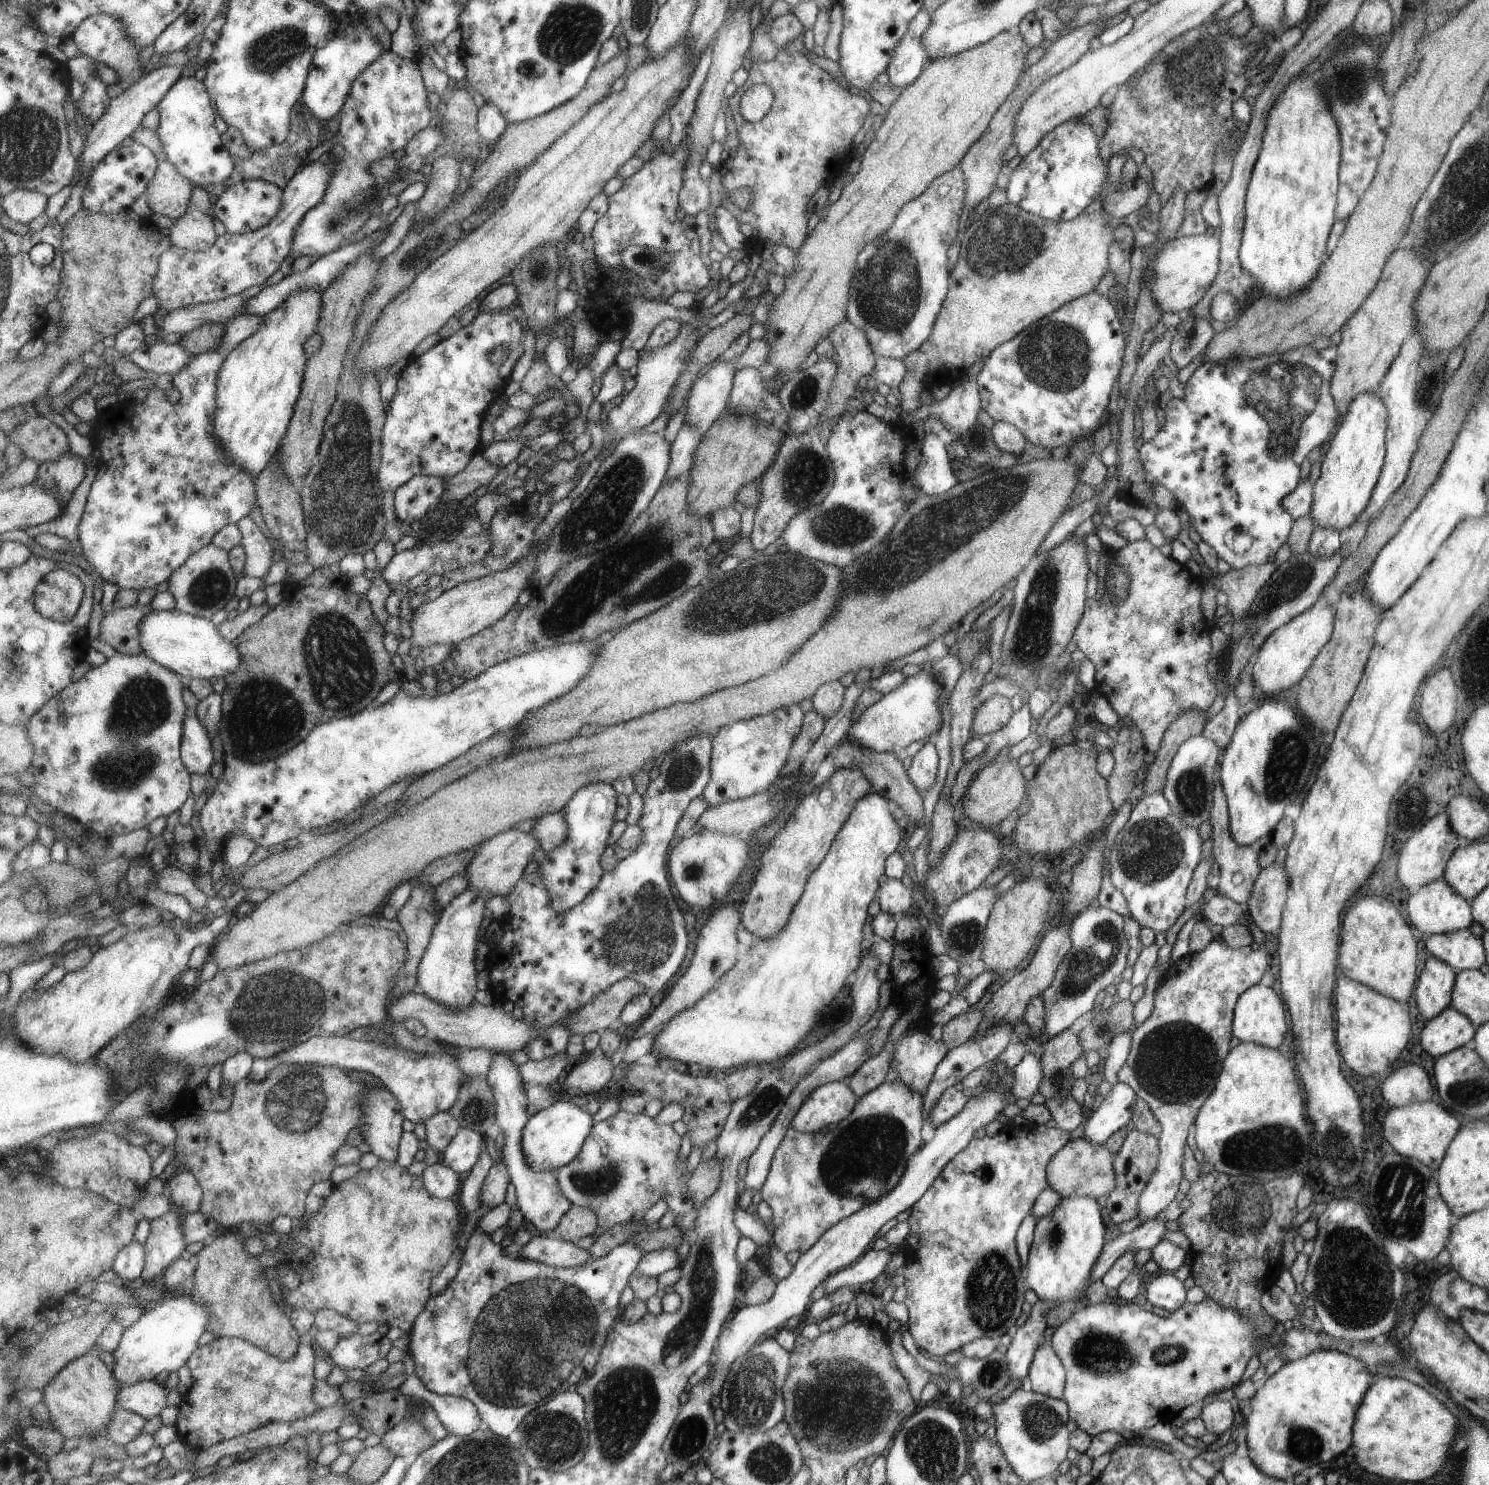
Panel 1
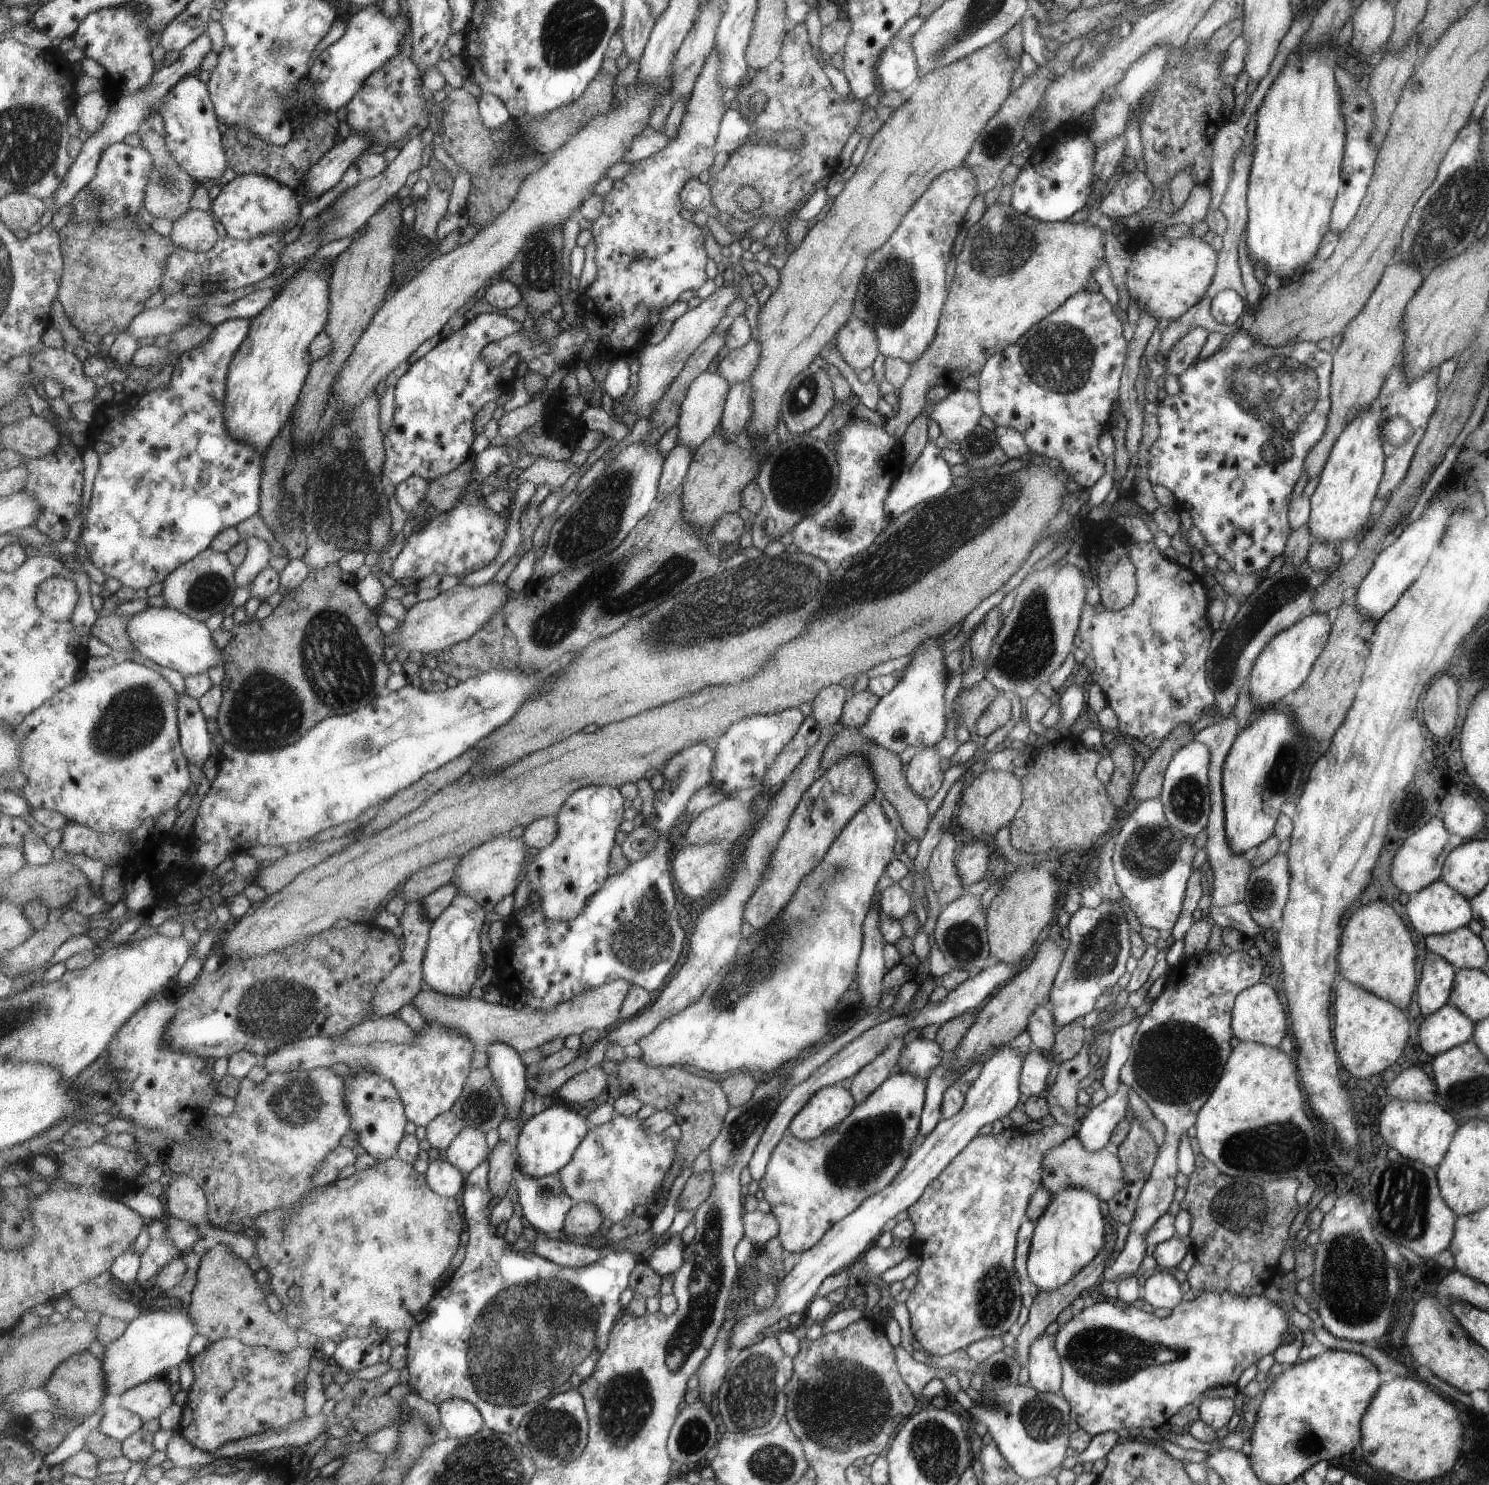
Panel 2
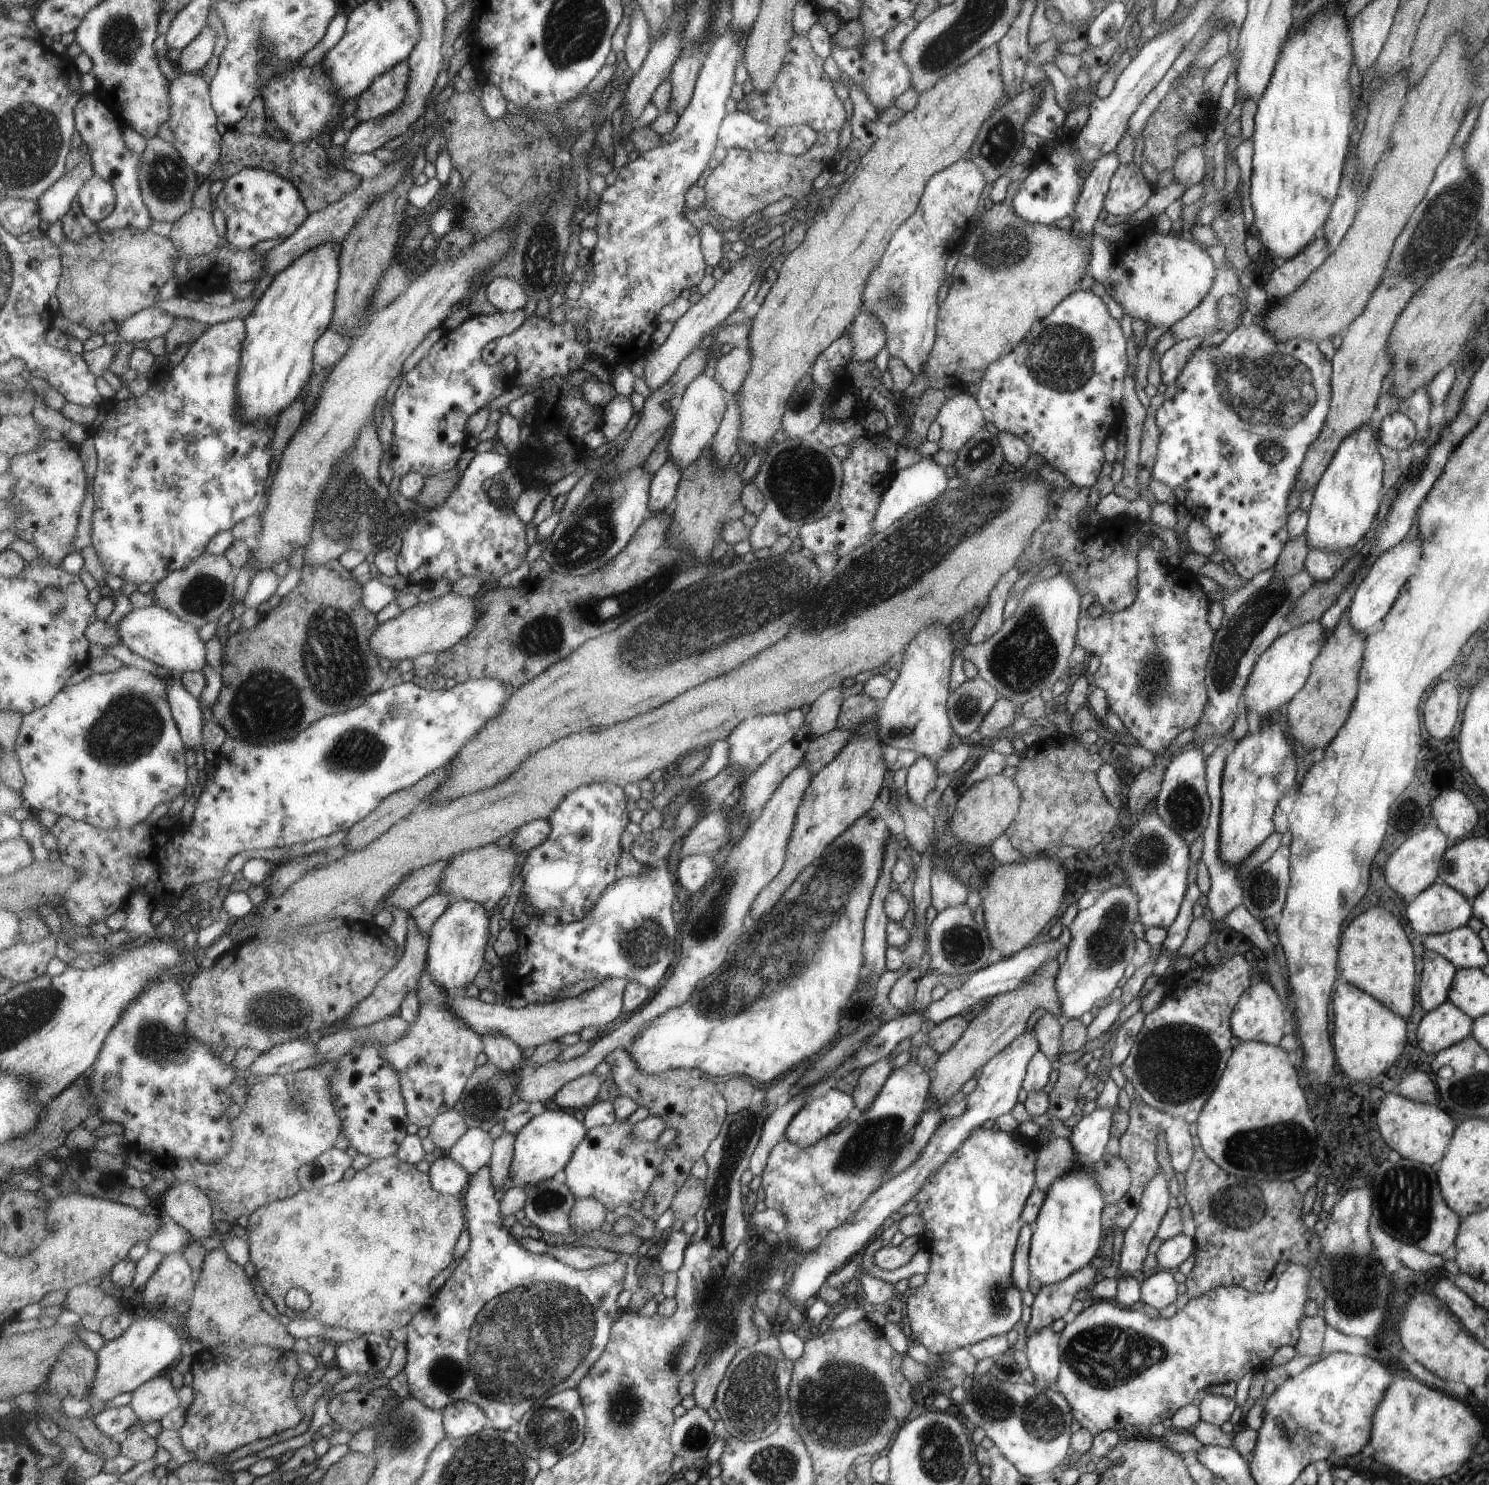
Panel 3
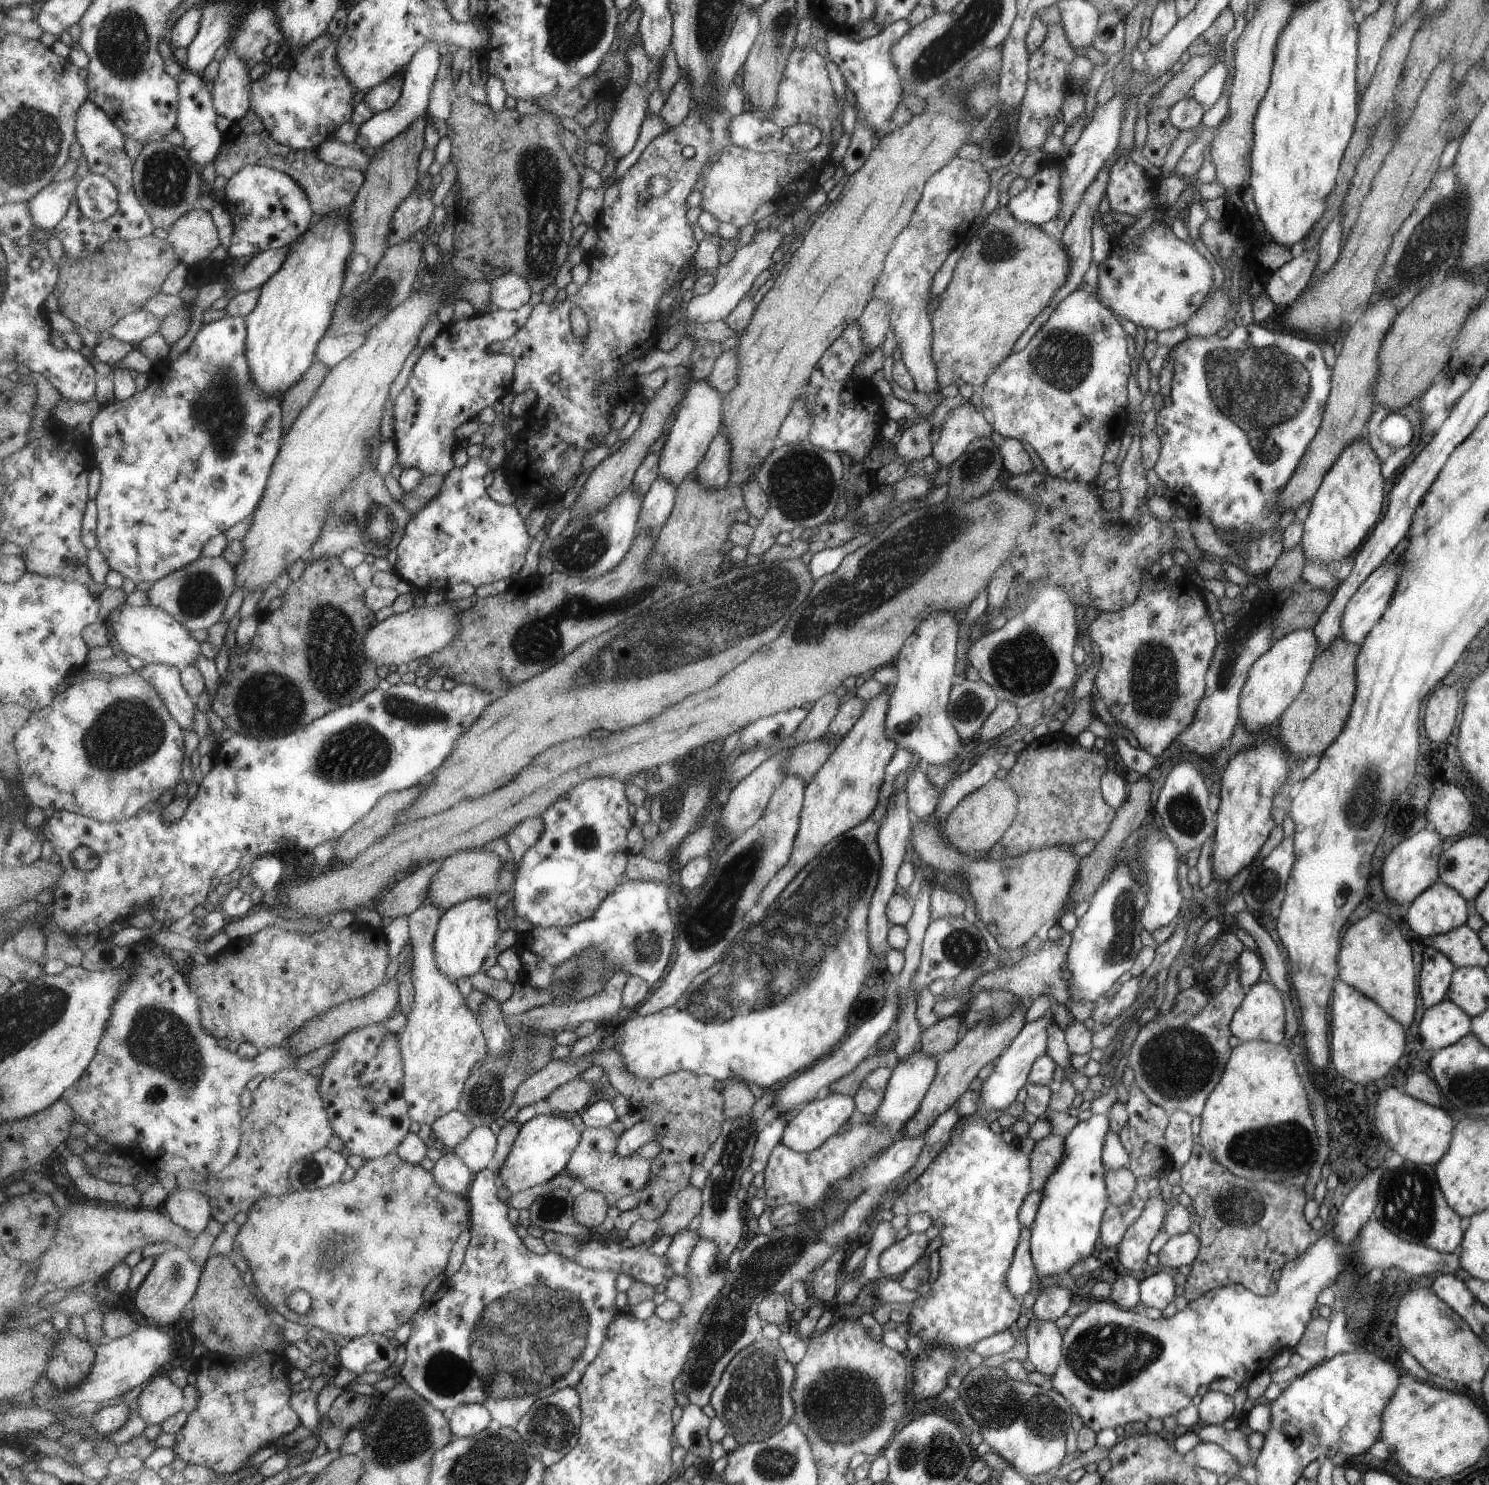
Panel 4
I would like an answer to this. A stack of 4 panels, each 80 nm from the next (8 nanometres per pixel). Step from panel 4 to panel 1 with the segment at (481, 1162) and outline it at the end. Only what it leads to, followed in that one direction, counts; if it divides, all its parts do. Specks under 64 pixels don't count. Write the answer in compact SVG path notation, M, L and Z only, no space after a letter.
M462 1129L459 1135L441 1154L440 1161L466 1177L476 1167L484 1151L484 1136L471 1129Z

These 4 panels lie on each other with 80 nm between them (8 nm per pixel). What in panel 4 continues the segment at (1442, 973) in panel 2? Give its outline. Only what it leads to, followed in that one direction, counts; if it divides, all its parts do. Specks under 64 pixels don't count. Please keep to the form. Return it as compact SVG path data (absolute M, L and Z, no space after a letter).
M1425 947L1422 951L1419 985L1421 1002L1426 1008L1446 998L1456 966L1442 952Z

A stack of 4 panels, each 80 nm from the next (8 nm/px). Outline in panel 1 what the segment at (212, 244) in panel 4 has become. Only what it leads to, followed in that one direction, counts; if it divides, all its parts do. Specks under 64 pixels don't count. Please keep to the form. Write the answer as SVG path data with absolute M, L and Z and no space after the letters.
M199 211L186 213L170 230L172 245L193 252L209 250L218 238L213 219L212 214Z

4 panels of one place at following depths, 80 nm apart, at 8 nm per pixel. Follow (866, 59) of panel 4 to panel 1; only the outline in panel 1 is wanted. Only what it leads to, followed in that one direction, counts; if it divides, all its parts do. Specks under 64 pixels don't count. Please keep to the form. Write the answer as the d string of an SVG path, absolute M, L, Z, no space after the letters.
M924 7L917 12L916 17L908 25L908 30L896 48L888 70L883 73L882 79L895 88L903 88L912 84L927 65L927 56L921 36L931 24L931 13Z

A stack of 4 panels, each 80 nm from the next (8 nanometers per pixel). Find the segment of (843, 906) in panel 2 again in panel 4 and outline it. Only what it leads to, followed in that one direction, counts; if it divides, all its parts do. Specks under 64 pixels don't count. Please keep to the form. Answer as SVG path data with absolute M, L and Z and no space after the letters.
M869 819L850 828L844 835L831 839L825 846L821 847L820 854L812 858L811 862L803 867L799 874L795 876L795 880L792 879L792 882L781 891L781 900L777 898L777 904L773 904L773 908L769 908L769 914L765 914L763 920L760 920L758 923L751 922L749 926L745 927L733 941L733 944L725 949L721 958L694 978L691 986L684 992L679 1001L673 1006L664 1008L663 1011L647 1016L638 1014L623 1022L617 1028L618 1035L616 1036L615 1051L622 1055L622 1062L626 1070L642 1079L660 1079L662 1076L671 1073L691 1071L700 1078L709 1076L725 1084L733 1080L741 1080L747 1083L753 1082L763 1088L769 1088L769 1086L781 1082L783 1078L787 1078L789 1074L811 1066L817 1058L827 1054L833 1048L833 1044L837 1044L843 1038L845 1028L847 1028L849 1008L851 1008L853 1000L857 998L857 994L859 994L859 990L861 990L861 986L863 986L863 982L867 978L865 962L867 962L867 956L869 956L870 945L867 933L867 916L872 900L873 888L876 888L880 872L880 850L877 838L875 838L878 830L877 824L873 824L871 819Z

